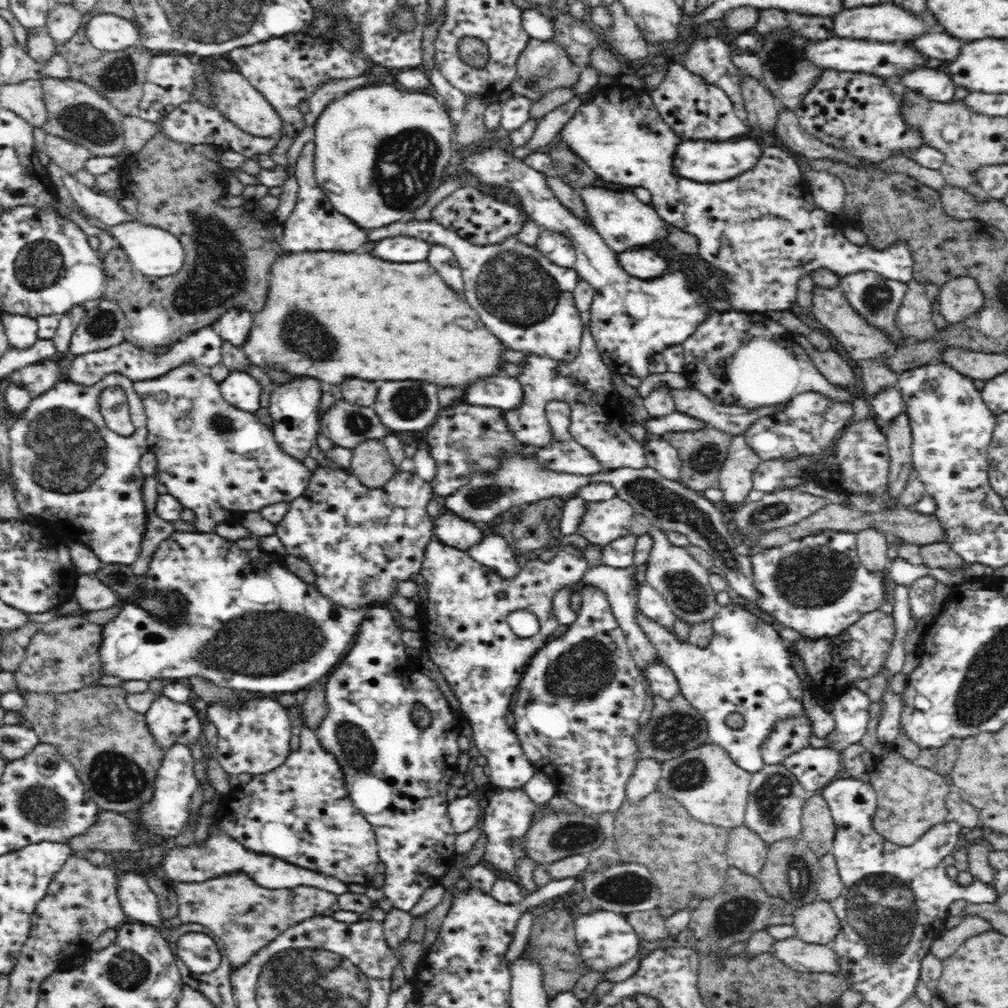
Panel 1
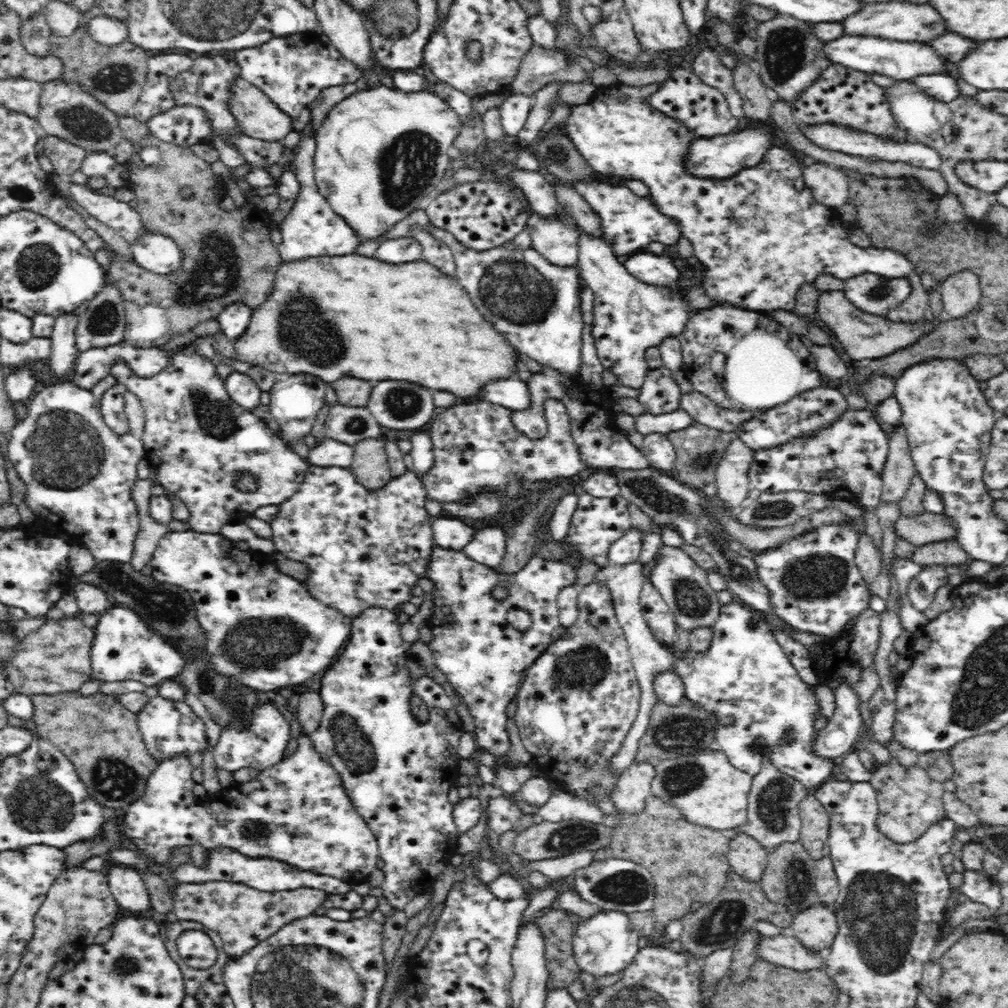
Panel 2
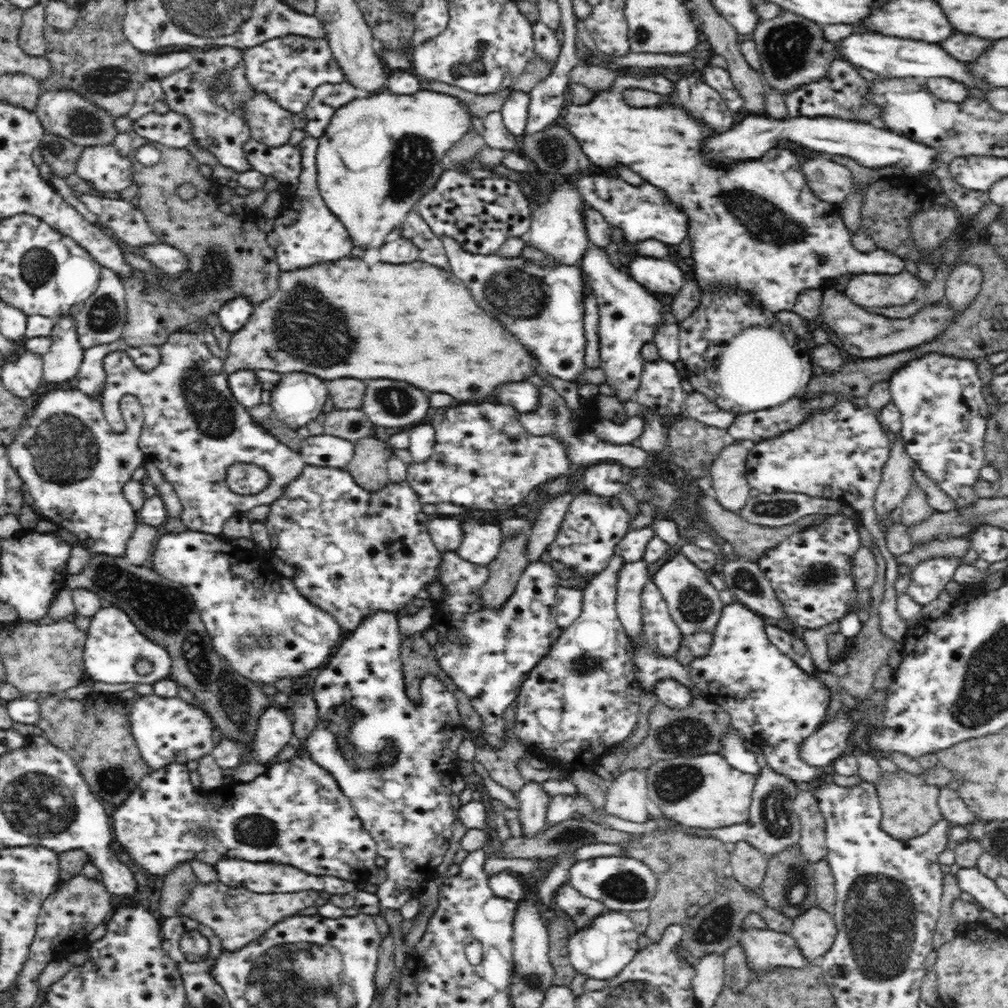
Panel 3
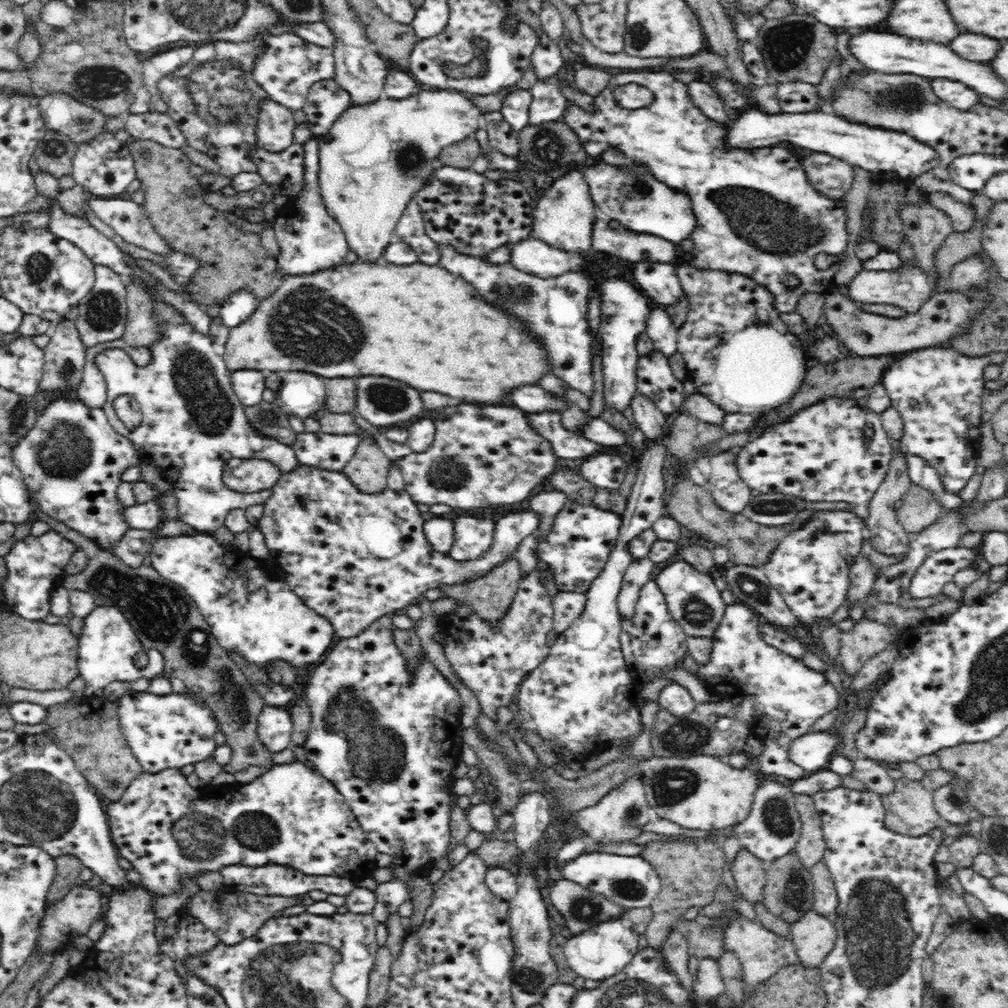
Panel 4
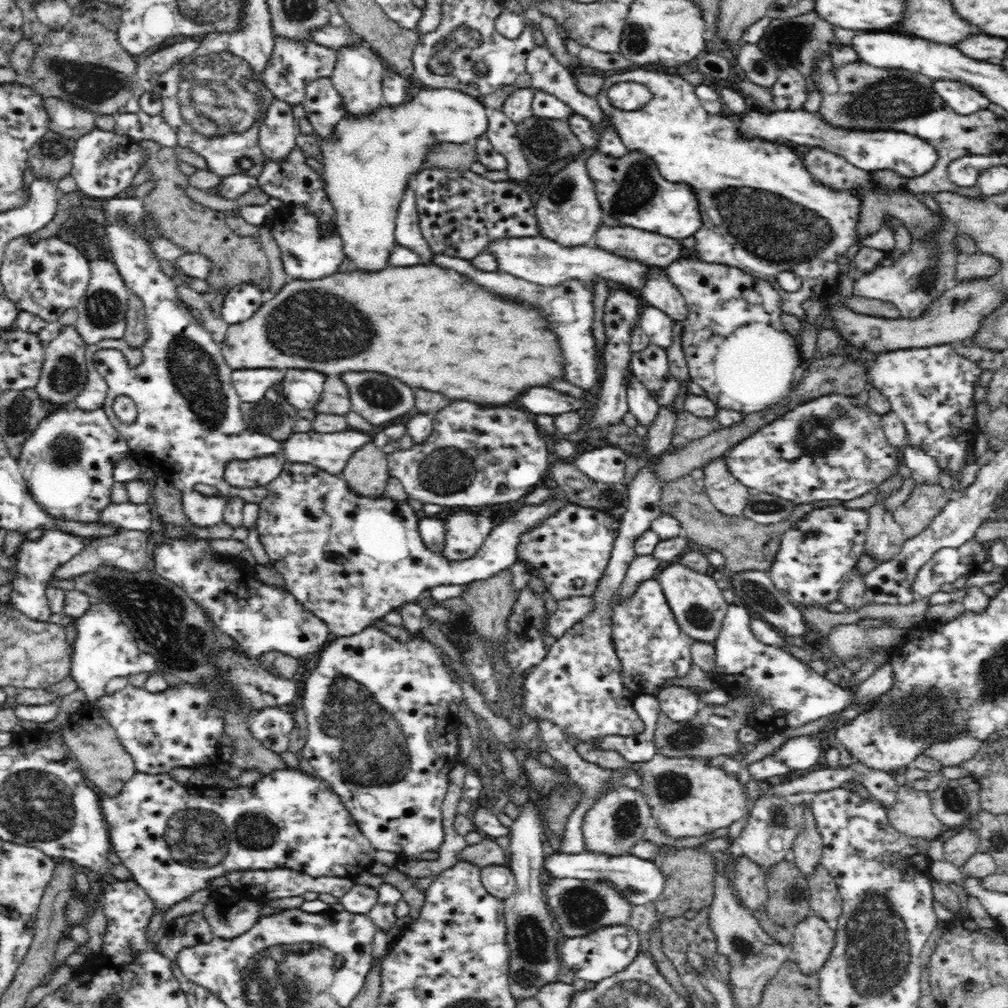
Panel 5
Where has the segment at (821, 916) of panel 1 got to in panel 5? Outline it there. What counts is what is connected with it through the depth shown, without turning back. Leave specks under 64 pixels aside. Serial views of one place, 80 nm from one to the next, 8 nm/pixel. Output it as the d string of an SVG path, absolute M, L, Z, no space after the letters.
M808 915L791 928L792 960L805 975L817 975L832 952L836 933L833 924L818 915Z

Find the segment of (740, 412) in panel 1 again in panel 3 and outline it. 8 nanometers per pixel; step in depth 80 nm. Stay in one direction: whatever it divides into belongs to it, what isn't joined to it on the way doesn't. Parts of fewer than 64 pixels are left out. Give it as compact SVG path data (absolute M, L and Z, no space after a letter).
M692 391L683 404L685 416L703 422L705 425L727 429L735 421L735 413L721 409L701 393Z

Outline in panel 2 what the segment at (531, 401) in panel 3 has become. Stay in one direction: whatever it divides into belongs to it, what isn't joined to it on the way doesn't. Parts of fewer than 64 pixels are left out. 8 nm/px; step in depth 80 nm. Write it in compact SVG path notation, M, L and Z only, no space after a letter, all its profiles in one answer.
M498 380L484 386L482 396L477 400L491 402L513 411L527 409L531 404L530 389L520 380Z

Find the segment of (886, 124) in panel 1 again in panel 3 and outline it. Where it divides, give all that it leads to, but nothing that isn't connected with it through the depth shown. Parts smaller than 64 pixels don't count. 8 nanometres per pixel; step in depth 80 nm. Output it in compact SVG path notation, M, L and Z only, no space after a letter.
M843 58L833 59L831 77L827 76L818 82L798 86L794 90L782 91L786 110L790 116L837 116L844 120L870 123L878 128L884 128L880 121L878 105L872 105L864 99L866 86L871 86L868 79L860 74Z

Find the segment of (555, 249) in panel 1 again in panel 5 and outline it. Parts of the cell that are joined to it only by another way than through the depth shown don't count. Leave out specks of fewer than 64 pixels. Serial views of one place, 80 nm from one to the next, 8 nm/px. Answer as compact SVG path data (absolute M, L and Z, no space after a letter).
M578 155L573 156L573 160L553 174L535 209L542 237L569 248L592 244L597 230L602 226L601 204L585 160Z

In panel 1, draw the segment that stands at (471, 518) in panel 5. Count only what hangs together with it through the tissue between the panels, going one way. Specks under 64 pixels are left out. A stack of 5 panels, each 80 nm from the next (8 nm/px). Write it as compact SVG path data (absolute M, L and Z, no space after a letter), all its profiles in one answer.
M498 533L482 536L482 540L474 546L470 546L467 553L476 562L488 566L505 580L520 573L520 566L516 562L512 548L508 541Z

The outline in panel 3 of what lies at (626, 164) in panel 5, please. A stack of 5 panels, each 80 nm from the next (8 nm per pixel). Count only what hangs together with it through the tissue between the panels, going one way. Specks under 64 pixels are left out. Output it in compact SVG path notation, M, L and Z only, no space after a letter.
M598 168L598 172L581 175L575 184L586 204L602 212L602 216L606 218L610 226L624 230L624 238L628 244L656 238L660 242L678 246L684 238L688 238L688 222L684 222L687 220L686 214L681 212L677 205L671 204L669 200L664 202L666 196L660 194L656 186L648 186L646 181L640 186L632 186L627 181L624 182L618 174L612 176L611 169Z

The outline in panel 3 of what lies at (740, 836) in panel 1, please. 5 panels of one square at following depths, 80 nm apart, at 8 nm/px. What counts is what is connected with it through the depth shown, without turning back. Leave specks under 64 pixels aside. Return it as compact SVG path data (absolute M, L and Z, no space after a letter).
M746 841L731 845L729 865L733 878L746 890L759 892L767 872L768 857L754 849Z

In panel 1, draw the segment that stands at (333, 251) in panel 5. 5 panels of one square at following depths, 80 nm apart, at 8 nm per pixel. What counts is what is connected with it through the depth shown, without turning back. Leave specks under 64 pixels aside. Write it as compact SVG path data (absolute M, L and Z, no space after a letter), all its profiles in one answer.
M308 141L296 162L295 176L297 178L298 202L294 210L282 222L283 238L280 242L283 255L298 254L302 251L350 251L358 250L366 244L368 232L358 228L352 220L340 214L328 197L324 196L322 189L318 186L314 170L315 142Z

